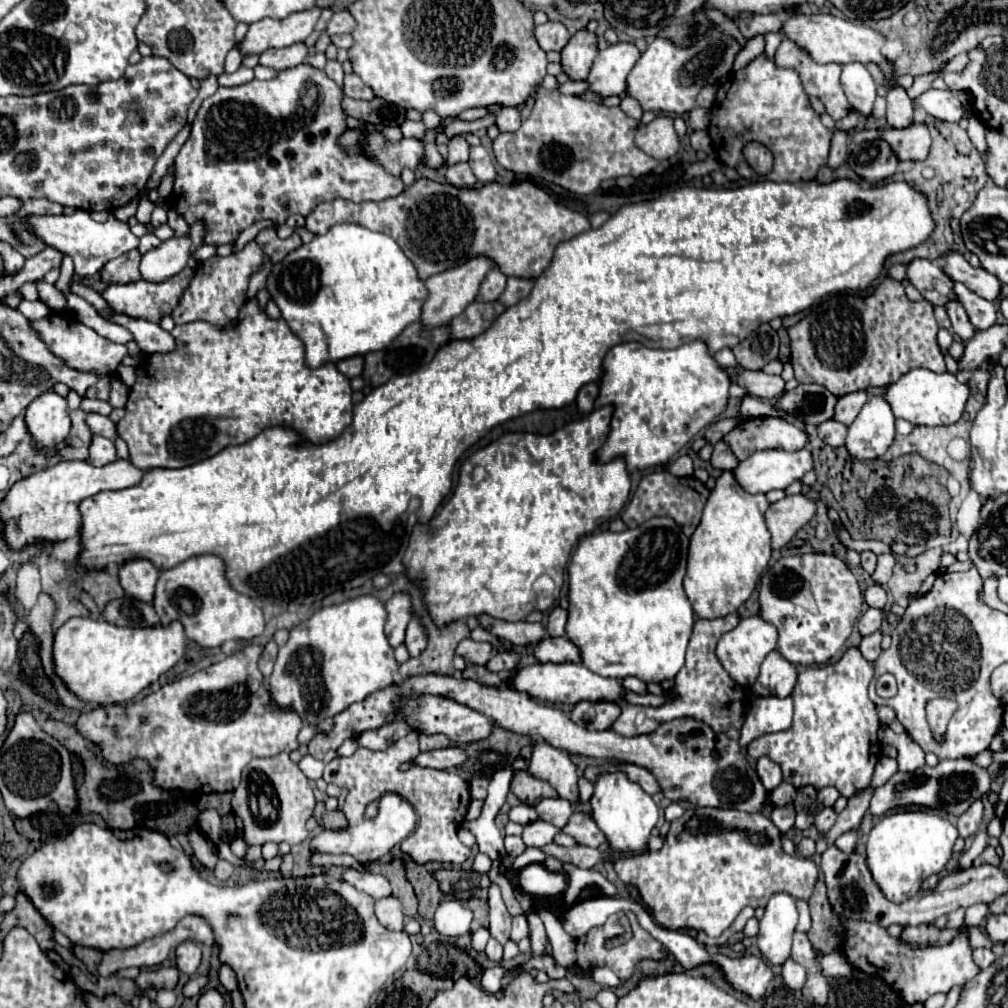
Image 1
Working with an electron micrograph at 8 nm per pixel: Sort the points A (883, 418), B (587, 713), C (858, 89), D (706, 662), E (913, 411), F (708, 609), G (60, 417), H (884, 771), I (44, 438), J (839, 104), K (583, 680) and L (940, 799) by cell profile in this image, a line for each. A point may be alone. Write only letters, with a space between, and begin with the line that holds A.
A
B
C
D
E
F
G I
H
J
K
L

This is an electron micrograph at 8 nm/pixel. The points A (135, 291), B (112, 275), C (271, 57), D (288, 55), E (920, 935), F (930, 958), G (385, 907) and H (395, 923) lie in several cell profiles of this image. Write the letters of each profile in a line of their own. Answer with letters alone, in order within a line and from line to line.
A
B
C D
E
F
G H

